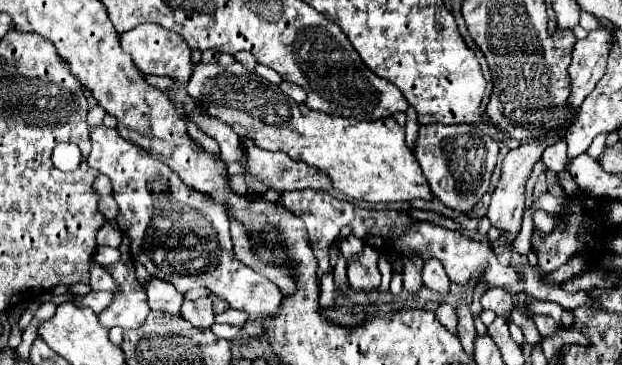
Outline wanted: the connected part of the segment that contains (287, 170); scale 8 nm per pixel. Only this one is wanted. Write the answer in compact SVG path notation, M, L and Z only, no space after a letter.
M242 139L242 145L246 149L248 159L244 161L248 173L260 181L264 181L268 187L274 187L278 191L292 191L292 189L328 189L330 179L322 173L318 173L314 167L308 167L302 161L290 159L286 153L270 153L254 143L250 139Z

